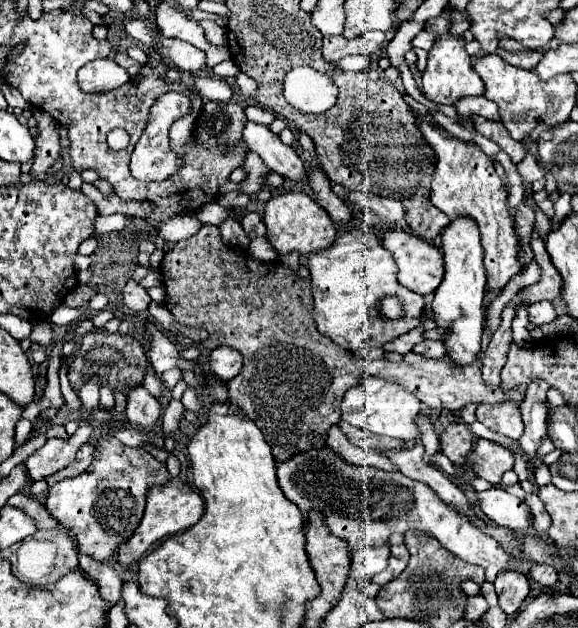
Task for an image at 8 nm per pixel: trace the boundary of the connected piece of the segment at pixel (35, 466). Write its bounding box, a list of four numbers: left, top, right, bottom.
[26,423,92,481]

